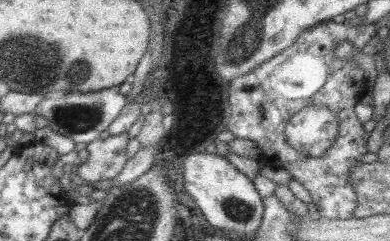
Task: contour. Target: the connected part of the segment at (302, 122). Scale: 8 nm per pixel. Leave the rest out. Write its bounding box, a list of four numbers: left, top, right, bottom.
[284,105,336,157]

